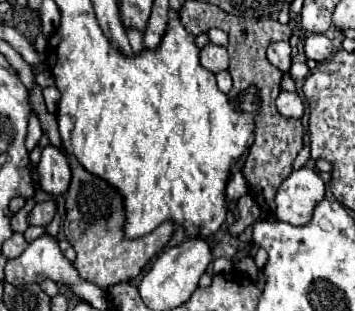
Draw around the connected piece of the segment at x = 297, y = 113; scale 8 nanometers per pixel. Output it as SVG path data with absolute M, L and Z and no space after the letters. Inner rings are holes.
M281 92L277 96L275 104L283 116L289 116L289 118L301 118L303 116L303 100L299 98L297 92Z

